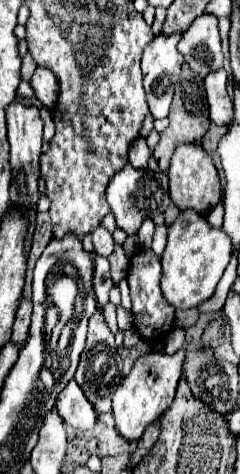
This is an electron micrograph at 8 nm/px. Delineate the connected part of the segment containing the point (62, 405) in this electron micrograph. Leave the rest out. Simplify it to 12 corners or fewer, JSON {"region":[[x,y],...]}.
{"region":[[75,379],[57,395],[55,411],[75,429],[93,429],[97,413]]}

